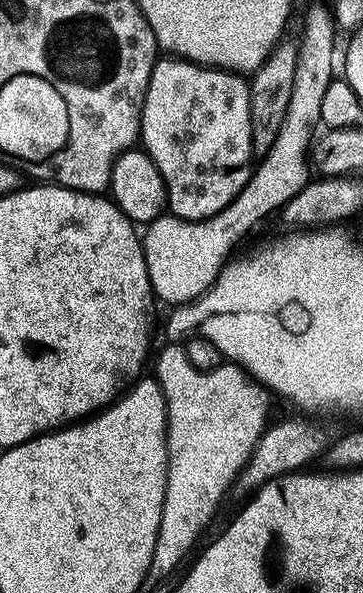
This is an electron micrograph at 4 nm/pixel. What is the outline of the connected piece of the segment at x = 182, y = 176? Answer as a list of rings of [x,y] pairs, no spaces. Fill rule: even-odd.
[[[183,58],[157,59],[140,115],[140,134],[143,151],[158,166],[164,179],[169,209],[225,208],[246,186],[254,167],[249,81],[239,72],[193,64]]]

